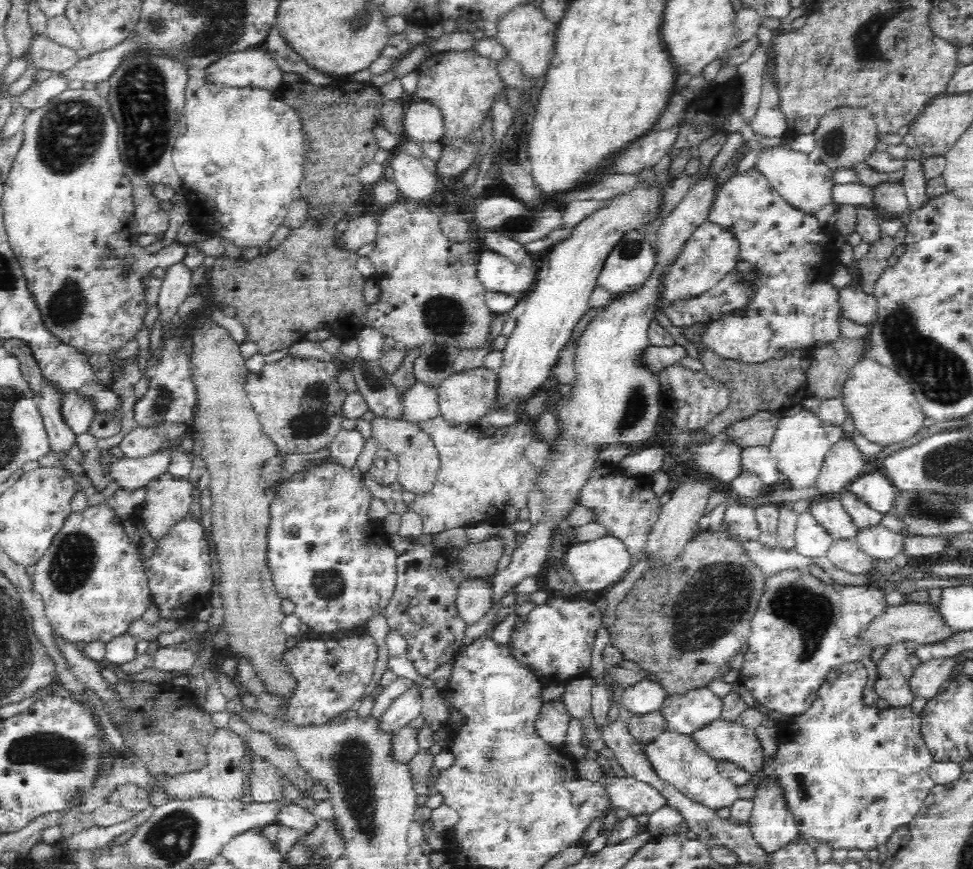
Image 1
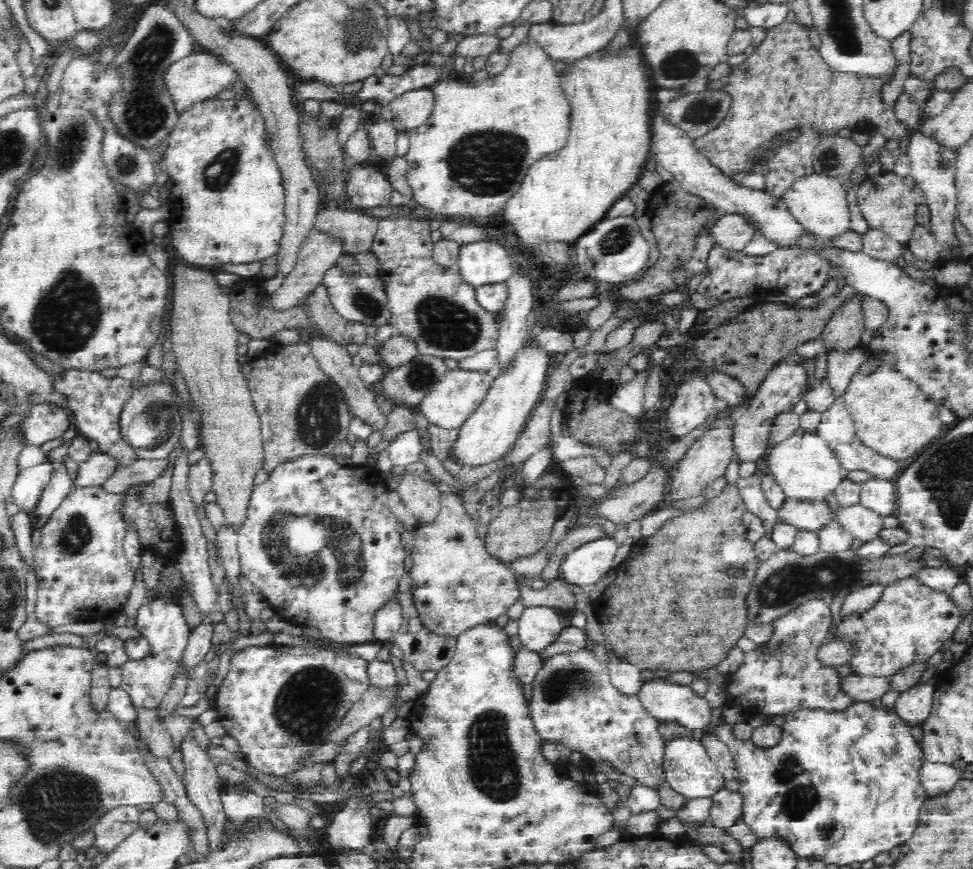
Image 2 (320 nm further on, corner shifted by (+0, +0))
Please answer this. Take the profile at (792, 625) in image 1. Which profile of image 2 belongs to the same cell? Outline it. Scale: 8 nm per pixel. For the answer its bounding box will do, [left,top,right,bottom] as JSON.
[727,601,855,717]

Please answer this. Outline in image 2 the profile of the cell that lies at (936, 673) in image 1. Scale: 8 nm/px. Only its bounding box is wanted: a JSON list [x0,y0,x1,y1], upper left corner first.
[895,677,937,727]

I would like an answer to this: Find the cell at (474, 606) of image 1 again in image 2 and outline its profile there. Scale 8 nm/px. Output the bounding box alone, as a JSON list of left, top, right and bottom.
[409,492,520,637]

